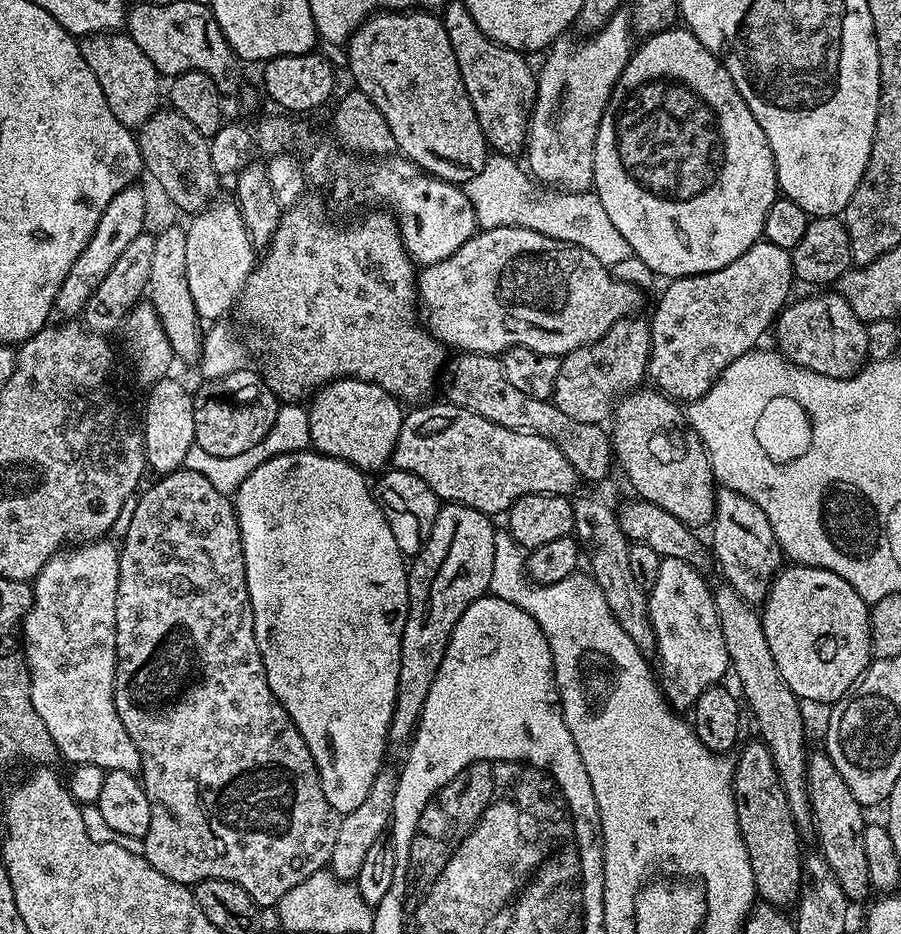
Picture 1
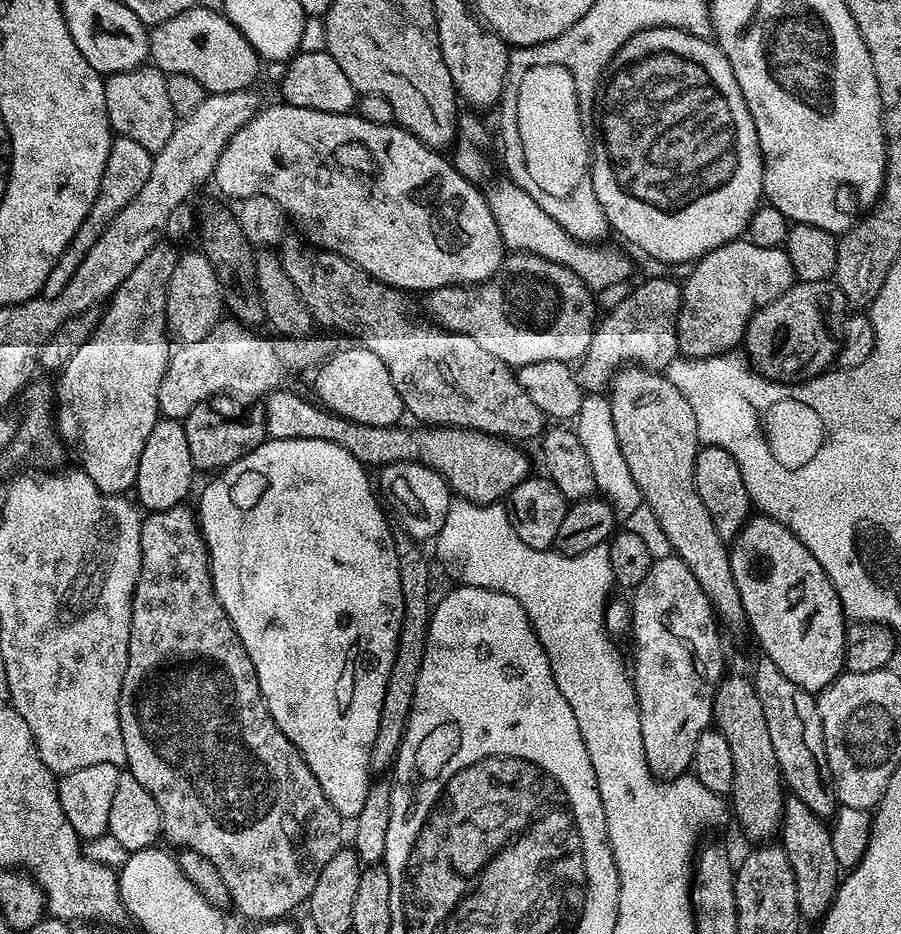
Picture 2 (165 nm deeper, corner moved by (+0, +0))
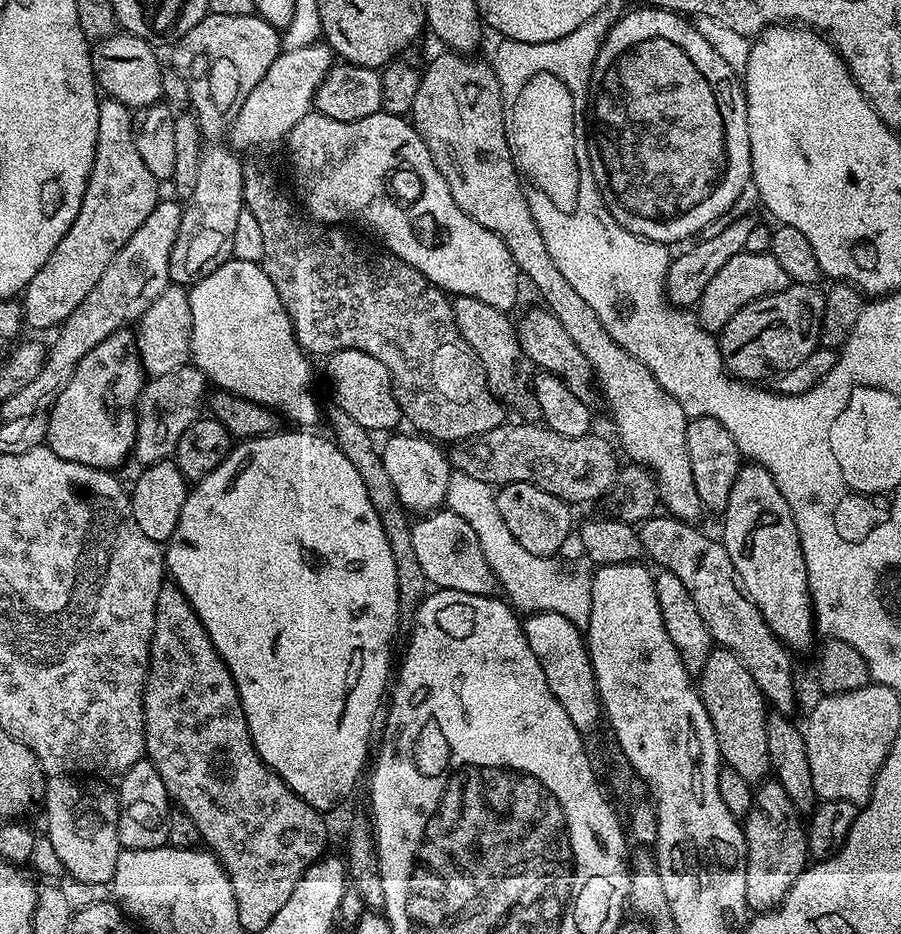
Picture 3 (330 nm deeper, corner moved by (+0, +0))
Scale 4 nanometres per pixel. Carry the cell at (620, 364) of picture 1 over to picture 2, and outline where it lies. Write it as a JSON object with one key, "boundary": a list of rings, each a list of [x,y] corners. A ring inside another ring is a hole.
{"boundary":[[[652,276],[649,280],[642,281],[633,292],[626,293],[609,310],[608,317],[605,320],[603,317],[599,321],[598,327],[593,331],[590,346],[578,364],[578,379],[585,393],[603,393],[611,385],[613,376],[625,366],[633,364],[646,369],[647,372],[663,373],[670,366],[670,362],[677,359],[676,315],[680,309],[681,287],[679,279],[671,280],[668,276]]]}

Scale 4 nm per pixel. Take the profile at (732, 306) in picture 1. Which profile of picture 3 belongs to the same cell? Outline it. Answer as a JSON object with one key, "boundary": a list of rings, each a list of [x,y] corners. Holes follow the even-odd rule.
{"boundary":[[[743,251],[734,254],[734,258],[730,258],[730,262],[726,262],[726,266],[722,266],[722,270],[718,270],[718,274],[714,274],[714,278],[710,278],[710,283],[707,284],[706,290],[702,294],[698,305],[700,325],[707,332],[718,334],[724,329],[726,322],[730,322],[730,318],[734,318],[734,314],[738,314],[738,310],[742,310],[742,306],[763,296],[781,292],[783,288],[788,287],[789,283],[786,270],[782,270],[782,266],[778,266],[771,251]]]}

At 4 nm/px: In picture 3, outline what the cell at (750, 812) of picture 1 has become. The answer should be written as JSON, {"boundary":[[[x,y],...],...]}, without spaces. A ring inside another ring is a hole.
{"boundary":[[[717,647],[706,658],[706,666],[698,674],[698,691],[718,738],[721,761],[732,768],[734,774],[742,774],[747,784],[759,785],[772,770],[770,749],[766,747],[769,709],[754,678],[750,678],[750,670],[738,662],[734,653]]]}

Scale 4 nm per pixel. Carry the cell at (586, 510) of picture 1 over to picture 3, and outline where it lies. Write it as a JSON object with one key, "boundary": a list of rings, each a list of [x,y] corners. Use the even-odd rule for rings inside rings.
{"boundary":[[[469,296],[455,297],[452,300],[452,313],[456,328],[470,346],[470,350],[474,350],[484,368],[489,390],[511,411],[513,408],[520,415],[517,417],[521,421],[542,421],[542,410],[538,406],[534,387],[534,365],[518,342],[516,324],[511,320],[513,317],[486,302],[478,302],[478,298]]]}

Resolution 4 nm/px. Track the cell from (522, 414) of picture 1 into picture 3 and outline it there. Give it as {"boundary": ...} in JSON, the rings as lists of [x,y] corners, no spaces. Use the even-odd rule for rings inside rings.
{"boundary":[[[245,163],[243,167],[244,206],[247,212],[254,214],[254,218],[257,219],[258,226],[262,230],[262,246],[264,247],[262,267],[265,274],[270,278],[270,282],[274,282],[274,290],[278,290],[278,298],[282,298],[282,306],[290,318],[296,340],[305,353],[311,354],[313,357],[316,355],[321,356],[321,358],[327,358],[332,353],[340,352],[344,348],[353,348],[354,350],[363,350],[366,354],[370,354],[370,358],[378,358],[378,362],[382,362],[382,366],[386,366],[386,370],[392,379],[392,393],[400,407],[401,417],[405,421],[409,420],[413,424],[411,427],[417,433],[423,434],[437,442],[445,442],[444,440],[452,440],[451,442],[469,441],[473,437],[486,434],[487,431],[494,430],[495,427],[505,423],[505,405],[489,390],[484,368],[480,365],[480,360],[474,354],[474,350],[470,350],[470,346],[456,328],[454,314],[452,313],[452,300],[449,299],[443,290],[436,288],[422,273],[414,270],[414,266],[402,262],[396,256],[393,256],[391,252],[387,250],[367,252],[358,241],[351,240],[344,233],[345,229],[343,227],[329,226],[311,218],[306,218],[305,213],[298,207],[297,201],[291,195],[288,197],[280,189],[280,184],[276,181],[275,174],[266,165]]]}

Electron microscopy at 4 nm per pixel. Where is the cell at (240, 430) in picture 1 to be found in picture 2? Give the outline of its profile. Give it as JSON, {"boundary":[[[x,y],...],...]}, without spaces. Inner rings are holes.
{"boundary":[[[208,402],[194,406],[194,410],[190,410],[190,414],[182,421],[186,430],[186,443],[190,445],[192,467],[199,471],[201,468],[207,474],[229,468],[234,462],[238,462],[238,458],[250,454],[250,450],[263,444],[268,436],[263,407],[256,406],[245,416],[223,416],[212,406]]]}

